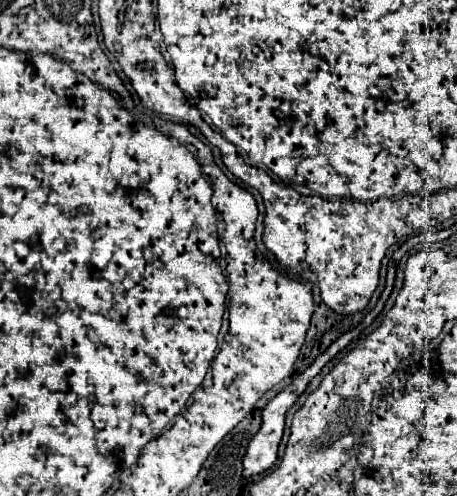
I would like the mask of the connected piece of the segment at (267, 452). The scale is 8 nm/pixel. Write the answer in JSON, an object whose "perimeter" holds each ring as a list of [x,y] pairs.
{"perimeter":[[[391,263],[387,270],[386,275],[386,283],[385,288],[381,293],[379,300],[377,301],[376,306],[368,312],[363,321],[355,327],[355,329],[351,329],[351,331],[347,331],[347,333],[343,333],[337,341],[333,341],[329,347],[327,347],[327,351],[323,351],[301,375],[297,375],[281,393],[277,393],[267,405],[265,405],[265,409],[263,409],[263,413],[261,413],[261,419],[263,419],[263,423],[261,423],[261,429],[255,433],[255,437],[251,439],[251,443],[249,443],[249,447],[247,447],[247,453],[245,453],[245,457],[243,457],[243,477],[255,477],[255,475],[259,475],[259,473],[263,473],[263,471],[267,471],[275,461],[277,461],[277,449],[279,449],[279,441],[281,441],[281,437],[283,437],[283,427],[285,427],[285,413],[293,407],[293,403],[297,401],[297,397],[307,389],[307,385],[309,385],[309,381],[323,369],[323,365],[325,363],[329,363],[341,349],[345,349],[365,327],[368,327],[372,324],[375,318],[383,311],[385,304],[392,293],[394,288],[394,283],[396,279],[396,271],[397,266],[395,263]]]}

